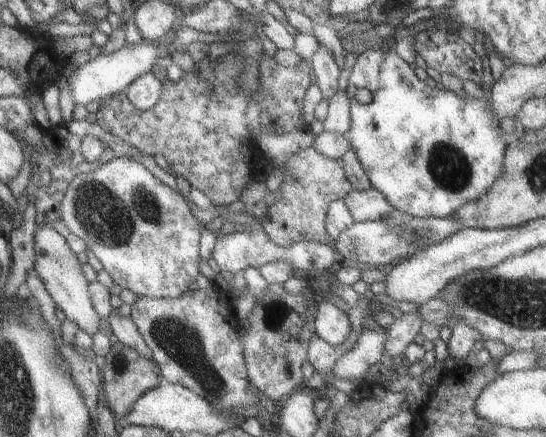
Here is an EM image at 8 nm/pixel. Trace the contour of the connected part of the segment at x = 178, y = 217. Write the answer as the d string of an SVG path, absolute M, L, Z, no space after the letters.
M130 155L74 176L58 204L58 214L66 230L84 242L86 250L96 257L114 284L137 297L170 299L187 292L199 274L198 244L202 228L191 216L186 202L186 198L156 179Z

